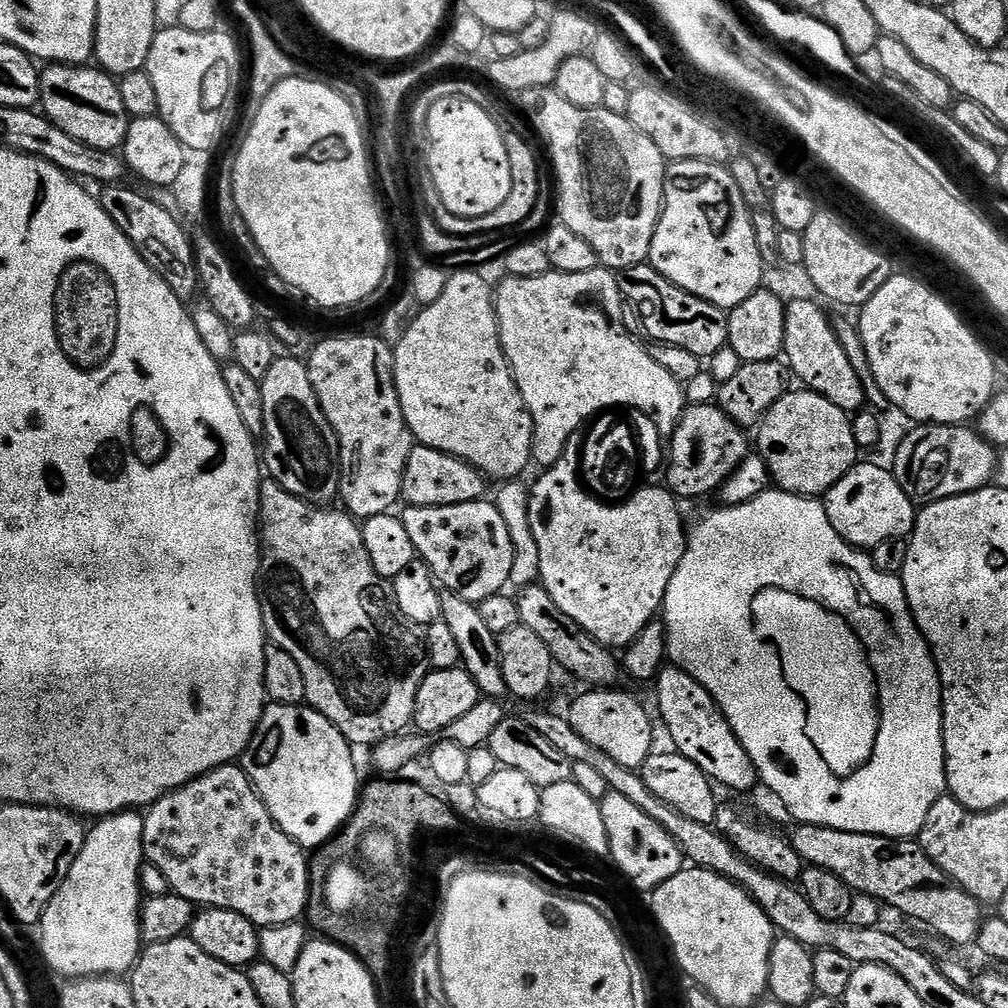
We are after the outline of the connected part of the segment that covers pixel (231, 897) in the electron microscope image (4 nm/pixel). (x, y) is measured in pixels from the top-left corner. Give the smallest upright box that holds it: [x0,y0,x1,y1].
[142,763,310,930]

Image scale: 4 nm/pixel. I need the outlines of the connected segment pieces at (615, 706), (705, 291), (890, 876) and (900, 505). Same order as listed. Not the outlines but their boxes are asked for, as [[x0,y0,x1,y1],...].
[[566,690,652,770],[648,160,766,310],[790,824,986,945],[823,462,918,550]]

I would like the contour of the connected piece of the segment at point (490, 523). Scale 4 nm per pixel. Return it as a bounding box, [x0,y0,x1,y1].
[402,498,515,606]

